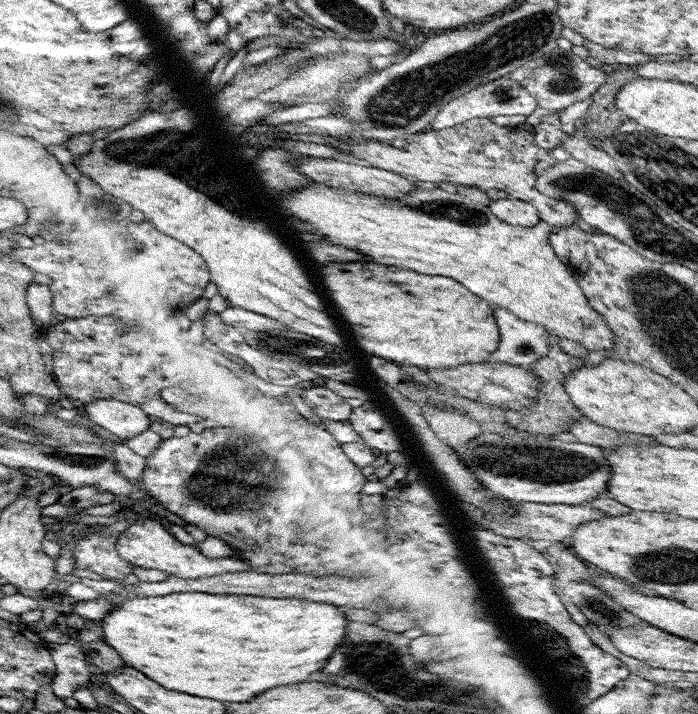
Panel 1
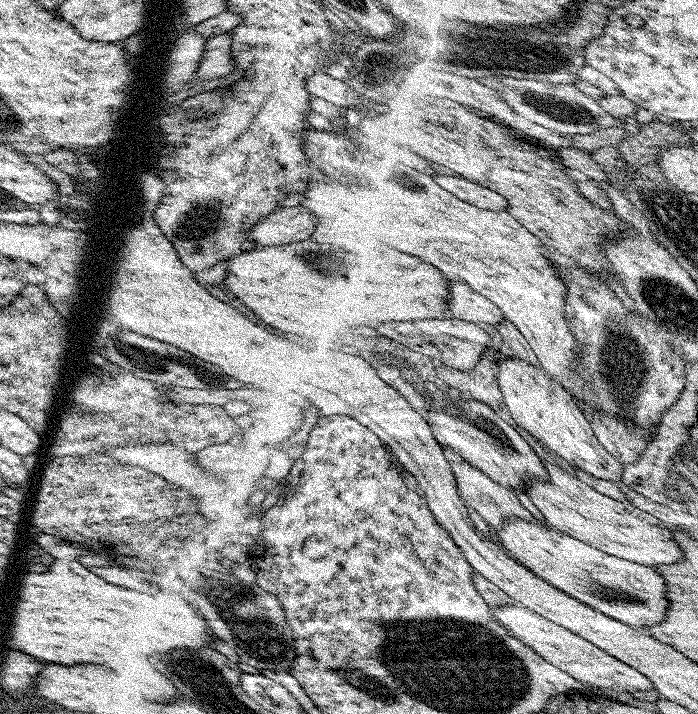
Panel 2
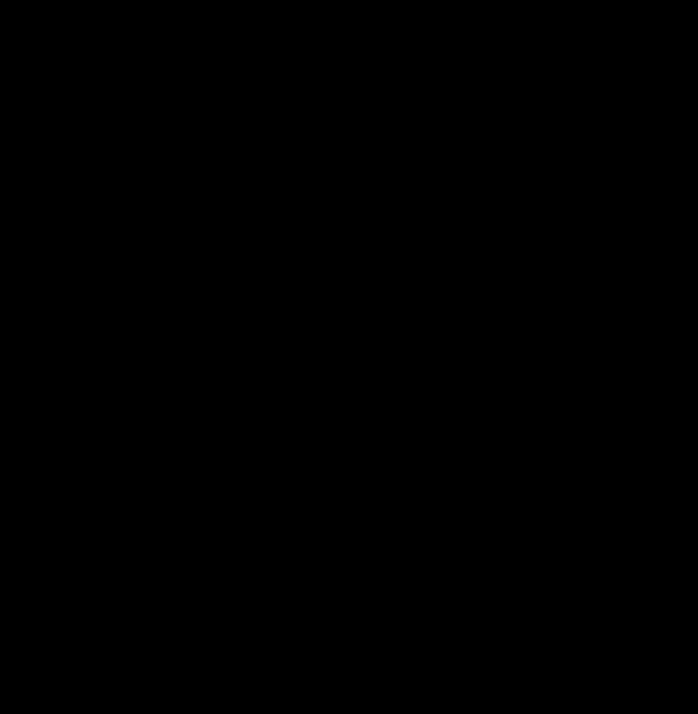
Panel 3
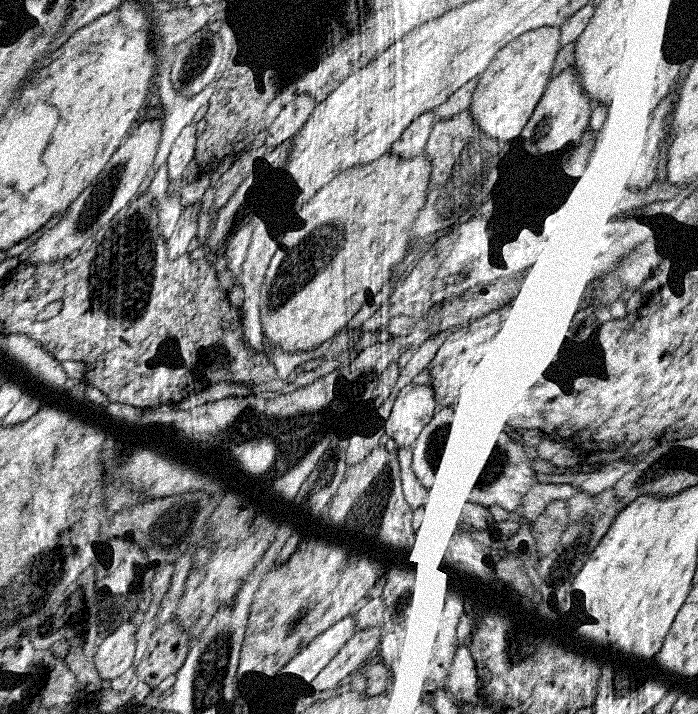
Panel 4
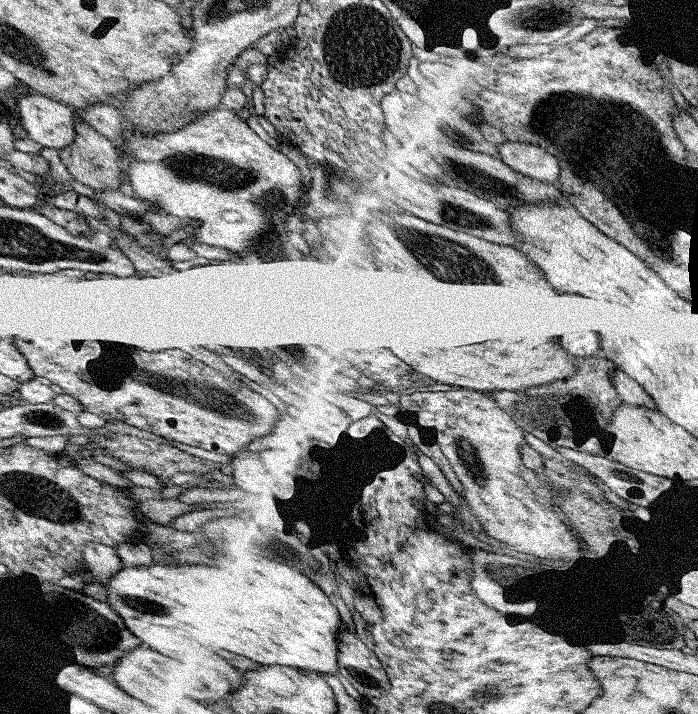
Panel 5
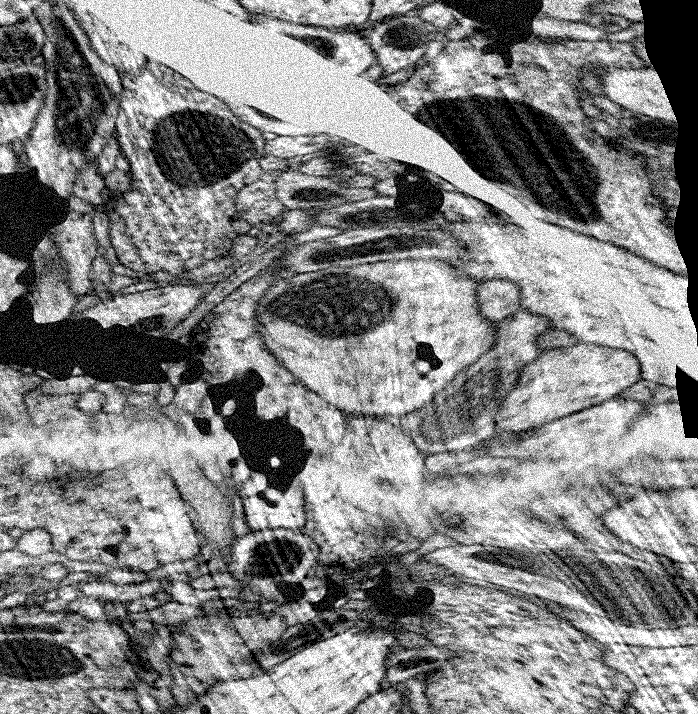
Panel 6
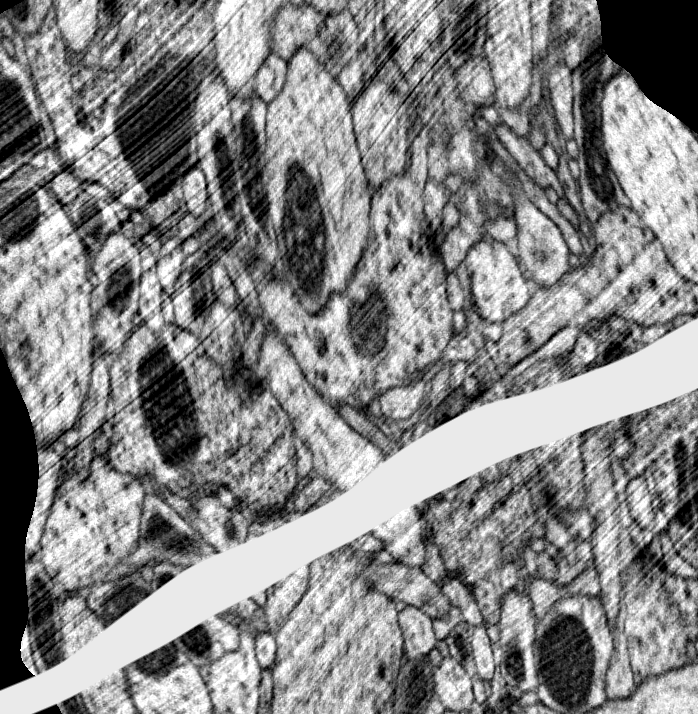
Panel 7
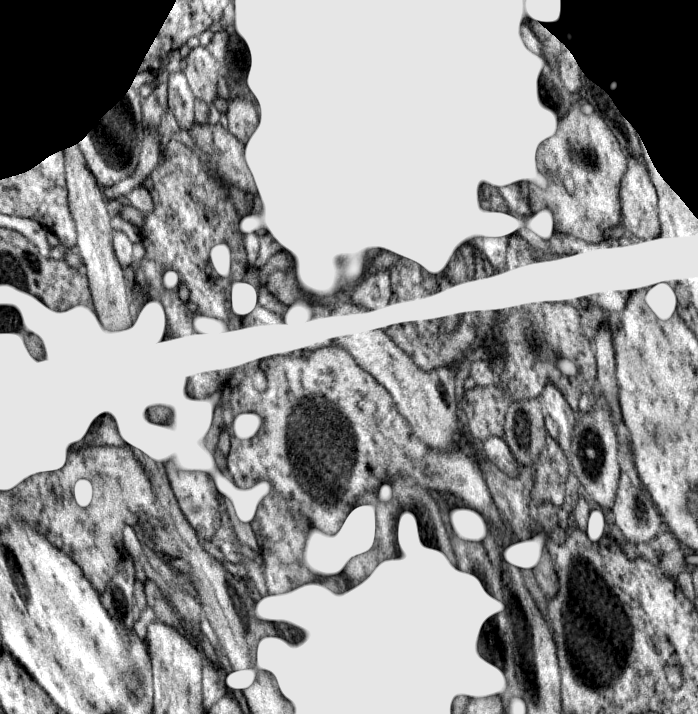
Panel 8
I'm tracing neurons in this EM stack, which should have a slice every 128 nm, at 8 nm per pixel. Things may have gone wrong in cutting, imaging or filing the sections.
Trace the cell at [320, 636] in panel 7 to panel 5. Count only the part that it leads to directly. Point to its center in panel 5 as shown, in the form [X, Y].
[50, 10]

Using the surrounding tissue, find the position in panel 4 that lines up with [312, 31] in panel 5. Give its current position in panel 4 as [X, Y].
[84, 334]

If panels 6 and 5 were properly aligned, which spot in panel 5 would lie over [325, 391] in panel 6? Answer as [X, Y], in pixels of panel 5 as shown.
[429, 370]

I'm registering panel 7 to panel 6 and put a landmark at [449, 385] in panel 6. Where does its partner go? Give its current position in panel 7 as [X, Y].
[324, 81]

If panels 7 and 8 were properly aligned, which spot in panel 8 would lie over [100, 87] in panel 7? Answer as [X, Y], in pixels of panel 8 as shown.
[652, 676]

